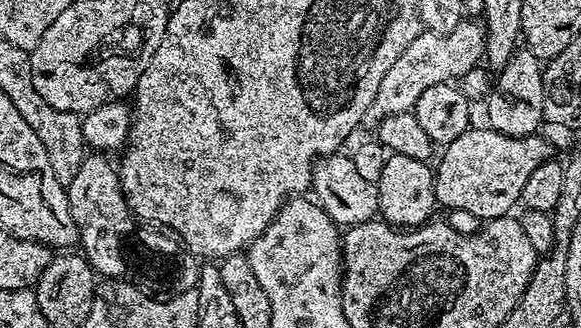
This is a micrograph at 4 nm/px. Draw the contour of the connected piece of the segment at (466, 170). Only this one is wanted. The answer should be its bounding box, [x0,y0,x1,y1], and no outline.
[435,126,552,221]

